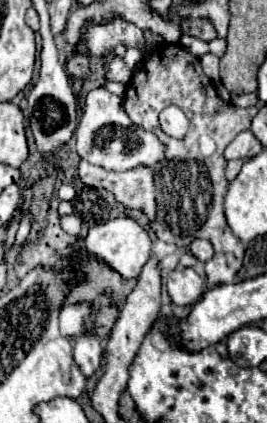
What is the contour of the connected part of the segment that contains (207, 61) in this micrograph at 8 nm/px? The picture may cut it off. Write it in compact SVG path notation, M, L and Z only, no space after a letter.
M202 55L200 57L200 63L202 63L202 69L204 69L204 73L216 83L216 85L220 85L220 75L218 75L218 57L214 57L214 55Z

